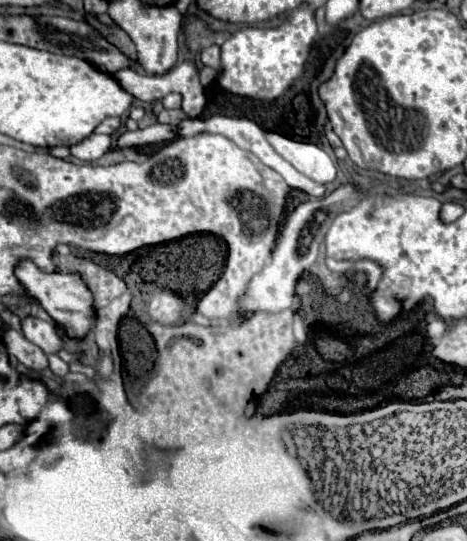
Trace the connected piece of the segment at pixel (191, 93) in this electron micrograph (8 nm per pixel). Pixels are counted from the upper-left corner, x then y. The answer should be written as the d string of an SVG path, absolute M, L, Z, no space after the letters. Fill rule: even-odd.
M181 63L177 67L173 67L171 71L163 73L163 75L141 75L133 69L121 69L115 73L115 79L119 81L119 85L131 93L135 99L143 101L143 103L151 103L151 101L159 101L163 99L163 107L165 109L179 109L181 107L181 97L183 97L183 111L187 117L197 117L203 107L205 107L205 95L203 95L203 85L199 83L199 73L195 69L193 63Z

